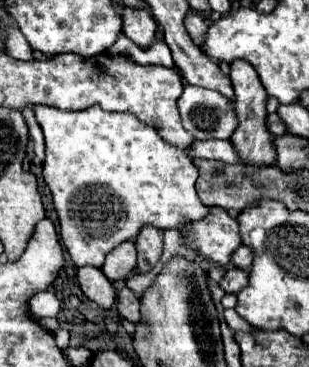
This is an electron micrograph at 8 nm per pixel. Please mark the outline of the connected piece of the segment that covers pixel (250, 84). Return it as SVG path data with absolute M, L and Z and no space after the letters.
M234 61L230 65L230 81L236 91L236 101L234 109L238 115L238 127L232 133L232 143L242 157L244 163L250 165L274 165L274 135L266 127L266 91L254 71L254 67L248 61Z

